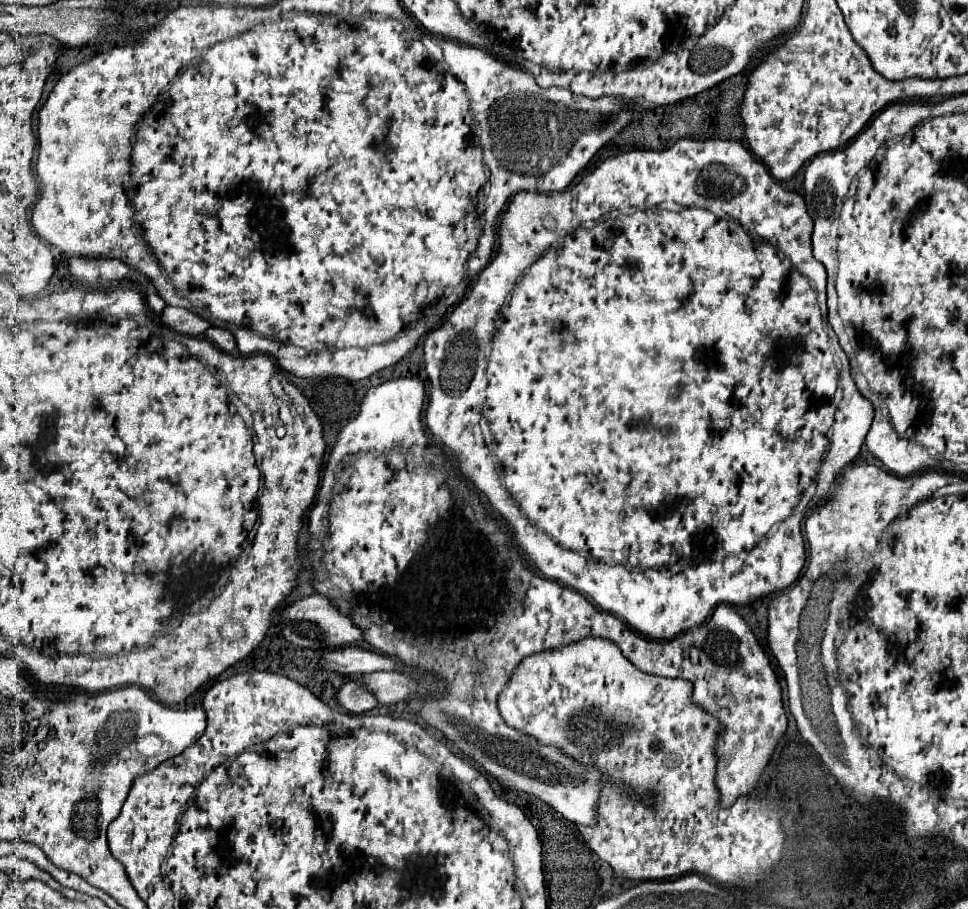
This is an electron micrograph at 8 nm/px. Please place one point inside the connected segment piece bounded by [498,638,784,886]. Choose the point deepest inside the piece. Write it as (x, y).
(587, 699)

